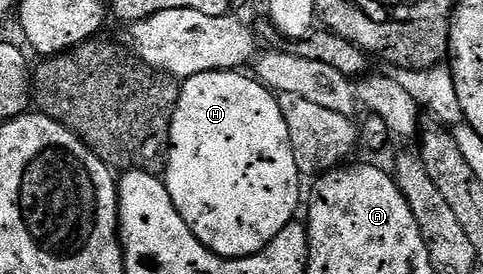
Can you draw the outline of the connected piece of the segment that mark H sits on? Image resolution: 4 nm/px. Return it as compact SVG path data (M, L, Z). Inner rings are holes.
M210 70L207 74L198 74L186 79L179 91L179 105L175 108L175 115L171 121L171 140L169 143L169 159L171 166L179 170L175 174L175 183L170 183L169 189L184 207L191 206L193 213L199 217L198 225L208 230L215 237L213 248L216 253L232 258L248 258L250 254L258 254L265 249L277 235L291 222L296 221L299 205L303 202L303 170L299 167L299 158L295 155L295 142L291 139L291 126L289 114L283 111L283 106L278 102L274 89L268 88L258 77L250 73L234 70Z

